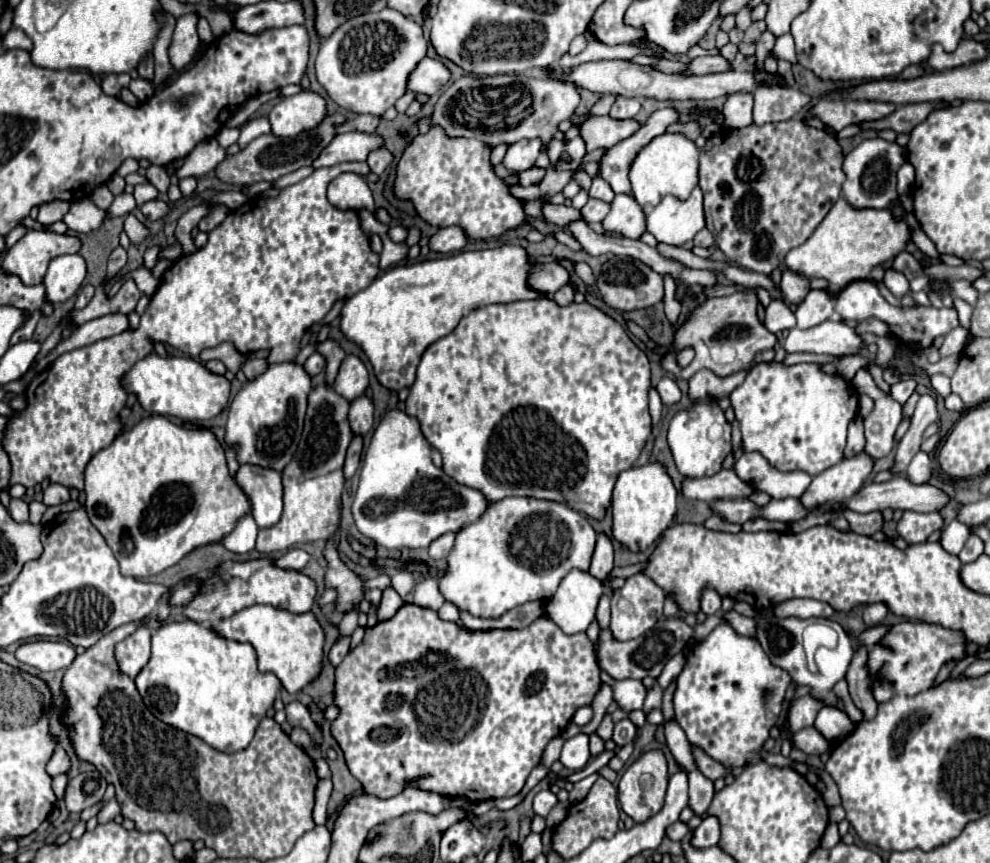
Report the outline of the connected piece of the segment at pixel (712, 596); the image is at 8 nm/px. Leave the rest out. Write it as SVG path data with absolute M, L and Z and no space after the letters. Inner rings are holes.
M706 587L702 593L700 593L700 609L706 613L706 615L714 615L720 611L720 601L722 597L718 595L718 591L714 591L712 587Z

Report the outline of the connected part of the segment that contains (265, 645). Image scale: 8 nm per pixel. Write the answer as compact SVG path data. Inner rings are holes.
M252 605L234 613L232 617L214 625L214 629L228 639L250 643L260 659L260 671L274 673L288 693L302 691L322 673L324 661L324 629L314 613L290 613L284 609L274 609L272 605Z

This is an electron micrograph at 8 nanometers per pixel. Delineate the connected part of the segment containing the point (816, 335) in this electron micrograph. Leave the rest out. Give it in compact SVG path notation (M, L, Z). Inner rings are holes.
M824 321L810 329L794 327L786 337L784 349L788 353L806 351L806 353L828 353L828 355L854 355L860 349L866 349L860 333L842 323L842 321Z

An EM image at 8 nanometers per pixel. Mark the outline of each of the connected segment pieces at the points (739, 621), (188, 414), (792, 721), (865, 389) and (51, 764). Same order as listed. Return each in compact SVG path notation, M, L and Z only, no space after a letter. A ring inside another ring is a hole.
M732 609L732 611L722 613L722 619L724 619L736 633L754 637L754 627L756 627L756 623L754 623L752 617L744 617L744 615L740 615L740 613L736 613L736 611Z
M156 353L140 359L124 377L124 387L138 395L142 407L158 415L174 415L182 421L206 421L226 409L230 401L230 381L208 371L190 357L160 357Z
M804 695L804 697L796 699L790 707L790 713L788 713L790 731L796 733L804 727L814 725L814 719L816 719L816 713L820 711L820 707L822 707L822 703L814 695Z
M860 369L850 381L858 393L866 393L874 399L872 413L864 419L866 427L866 453L872 459L886 457L894 447L894 431L902 421L902 405L882 391L866 369Z
M58 747L54 751L54 755L52 755L52 759L48 761L46 771L50 775L58 775L58 773L66 773L68 769L70 769L70 757L68 757L68 753L62 747Z

